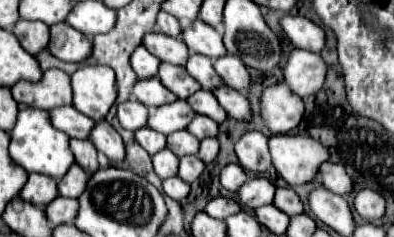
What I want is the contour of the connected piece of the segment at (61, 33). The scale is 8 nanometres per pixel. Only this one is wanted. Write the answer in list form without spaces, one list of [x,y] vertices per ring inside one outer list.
[[[59,23],[51,27],[51,43],[47,49],[65,63],[85,63],[93,53],[93,41],[71,25]]]

